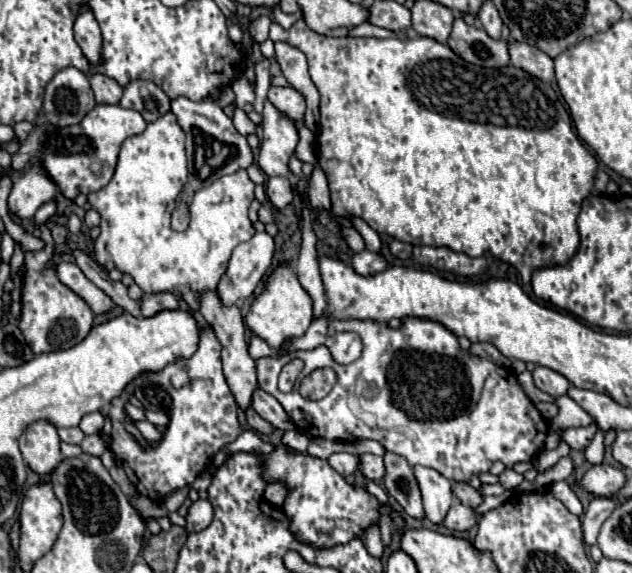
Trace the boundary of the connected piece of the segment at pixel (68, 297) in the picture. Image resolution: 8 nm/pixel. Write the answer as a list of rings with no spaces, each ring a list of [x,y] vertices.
[[[45,223],[39,229],[41,229],[41,239],[47,245],[39,253],[25,253],[27,271],[23,275],[21,319],[19,319],[19,329],[23,331],[25,341],[29,343],[35,355],[75,347],[89,335],[93,325],[93,311],[89,309],[89,305],[79,295],[75,295],[69,287],[59,283],[59,279],[55,277],[55,271],[51,267],[51,257],[55,249],[51,229]]]

